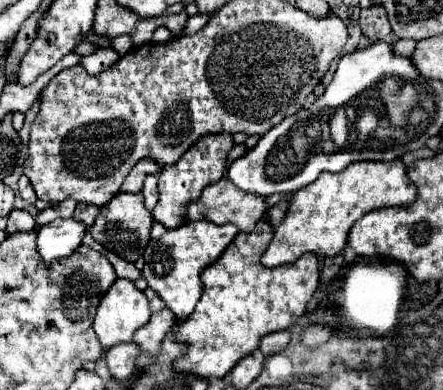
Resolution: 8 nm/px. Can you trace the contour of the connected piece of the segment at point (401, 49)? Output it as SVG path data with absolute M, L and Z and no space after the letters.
M402 39L393 45L393 51L397 55L410 57L414 52L416 44L417 41L415 41L414 39Z

